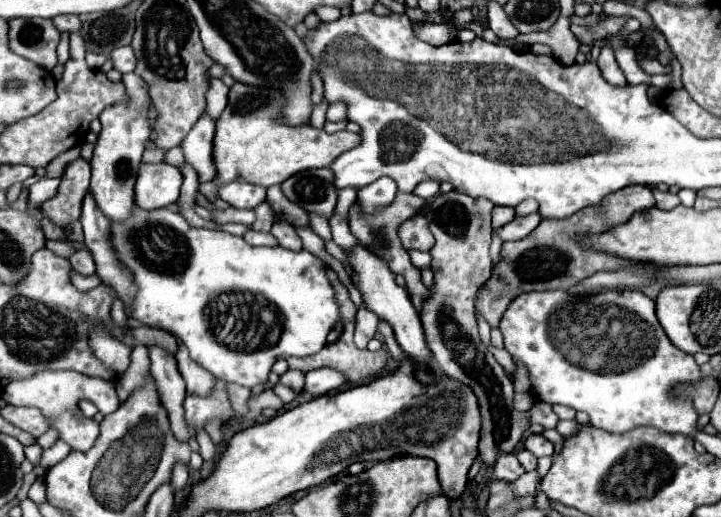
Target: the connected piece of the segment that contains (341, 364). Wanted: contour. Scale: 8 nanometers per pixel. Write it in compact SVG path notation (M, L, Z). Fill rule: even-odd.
M325 267L325 271L327 271L327 277L329 277L329 281L333 283L333 289L335 289L335 299L339 303L339 319L343 323L343 333L341 333L341 337L335 343L325 345L323 351L311 355L311 357L289 357L287 363L289 363L289 369L299 369L303 373L307 373L311 369L319 369L319 367L331 367L331 369L343 371L343 375L347 375L347 379L351 379L351 383L355 385L355 383L361 383L363 379L369 379L369 377L375 377L375 375L381 373L381 369L387 363L387 351L379 349L379 351L373 353L373 351L355 347L355 343L353 343L353 325L355 325L355 311L357 311L357 307L351 303L347 289L337 279L337 273L331 267Z

